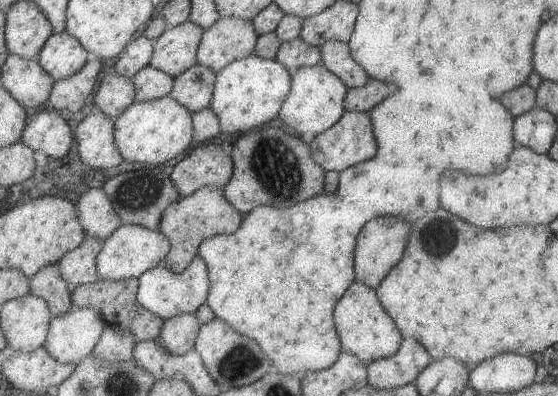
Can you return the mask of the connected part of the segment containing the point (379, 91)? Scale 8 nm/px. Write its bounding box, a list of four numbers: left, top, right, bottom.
[343,78,393,112]

